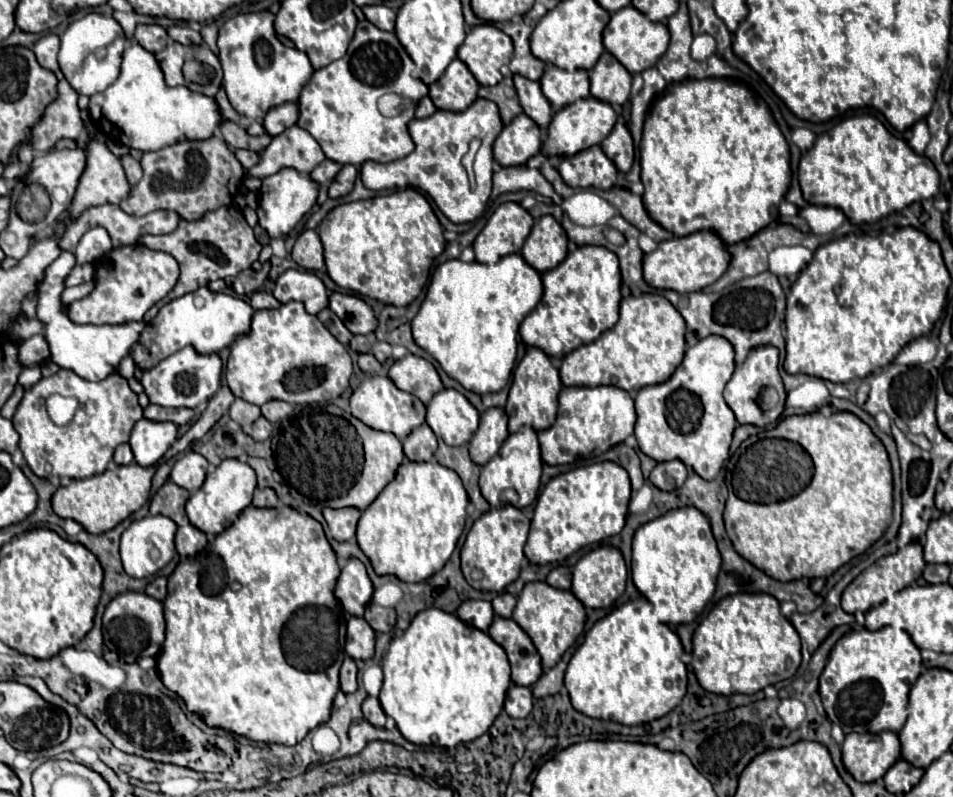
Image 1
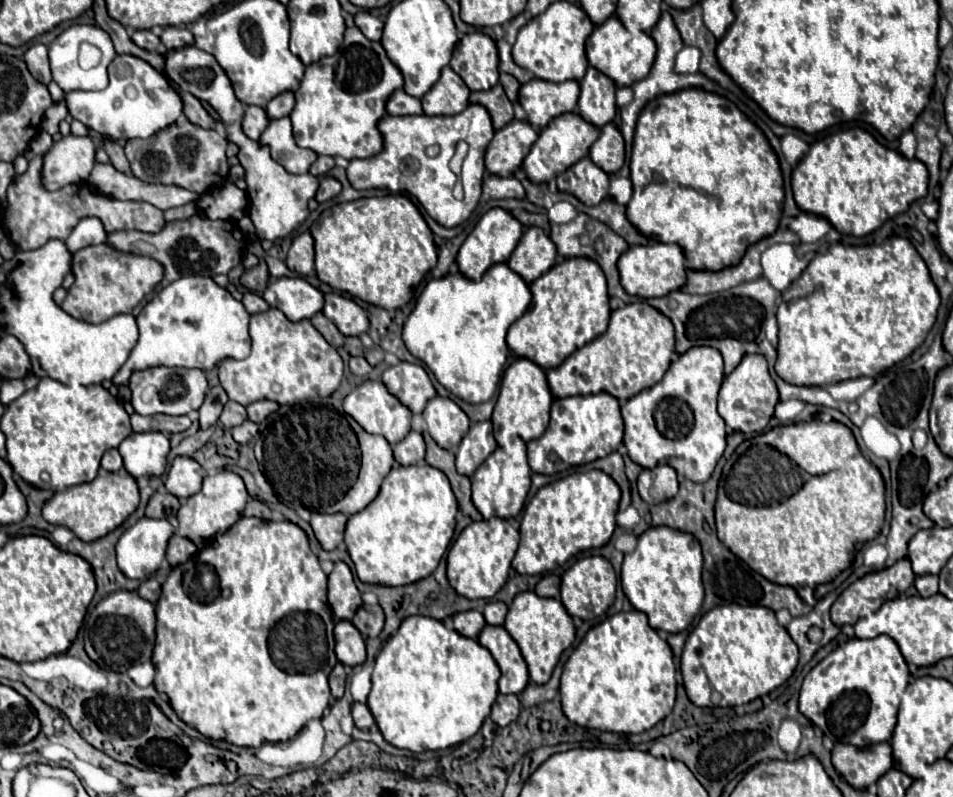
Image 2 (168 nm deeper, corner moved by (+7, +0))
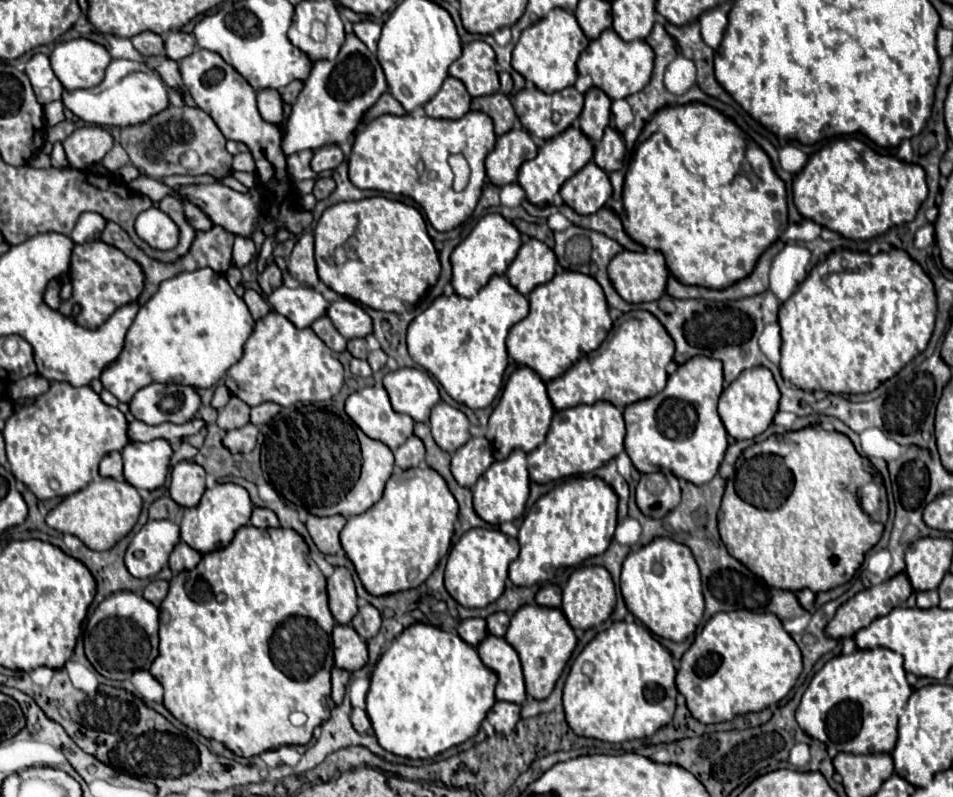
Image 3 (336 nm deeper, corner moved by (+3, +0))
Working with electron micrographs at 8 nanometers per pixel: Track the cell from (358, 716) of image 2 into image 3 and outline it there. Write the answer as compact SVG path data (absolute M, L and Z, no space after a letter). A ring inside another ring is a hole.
M355 708L355 710L353 710L353 714L351 714L351 724L353 724L353 728L355 728L357 732L361 732L361 734L365 734L365 732L371 730L369 716L367 716L367 712L361 710L361 708Z

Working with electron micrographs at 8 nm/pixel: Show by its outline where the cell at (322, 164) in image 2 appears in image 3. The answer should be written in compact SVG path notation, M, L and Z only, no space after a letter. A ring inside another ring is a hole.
M337 144L323 146L323 148L315 150L315 156L311 160L311 168L317 174L323 172L323 170L333 170L333 168L337 168L343 162L343 158L345 156L343 156L343 152L341 152L341 148Z

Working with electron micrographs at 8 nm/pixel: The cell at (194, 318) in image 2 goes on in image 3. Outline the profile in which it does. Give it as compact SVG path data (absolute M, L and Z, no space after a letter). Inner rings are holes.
M211 268L181 272L165 280L157 294L139 308L127 332L123 356L103 372L101 382L119 402L129 402L139 388L151 382L215 386L227 368L243 358L243 346L253 324L247 304L233 292L223 274Z

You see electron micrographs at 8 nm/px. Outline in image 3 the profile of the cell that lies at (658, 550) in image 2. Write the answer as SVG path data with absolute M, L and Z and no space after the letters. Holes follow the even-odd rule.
M655 538L625 558L621 594L637 620L641 620L659 638L673 642L683 642L691 636L705 610L699 566L691 550L671 538Z

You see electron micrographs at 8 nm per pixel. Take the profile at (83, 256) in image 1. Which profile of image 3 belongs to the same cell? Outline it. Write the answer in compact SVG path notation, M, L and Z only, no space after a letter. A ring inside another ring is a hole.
M85 212L83 216L79 216L77 226L71 232L71 240L75 244L85 244L85 242L93 242L101 238L101 232L105 228L105 218L95 214L95 212Z

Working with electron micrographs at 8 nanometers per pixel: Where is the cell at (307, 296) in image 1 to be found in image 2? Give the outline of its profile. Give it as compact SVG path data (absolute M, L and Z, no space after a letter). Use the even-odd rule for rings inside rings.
M299 276L277 278L267 286L263 298L271 308L281 310L291 322L309 320L323 308L323 294Z

